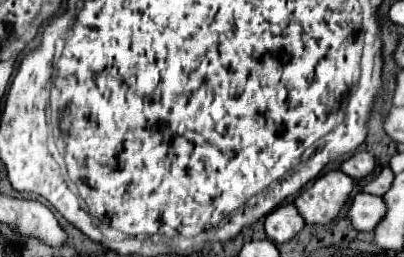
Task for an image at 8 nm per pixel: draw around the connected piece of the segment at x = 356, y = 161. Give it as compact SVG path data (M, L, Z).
M366 151L354 153L350 159L346 159L346 161L340 163L340 169L342 169L346 175L350 175L350 177L360 179L360 177L368 175L368 173L374 169L374 157L372 157L370 153L366 153Z

